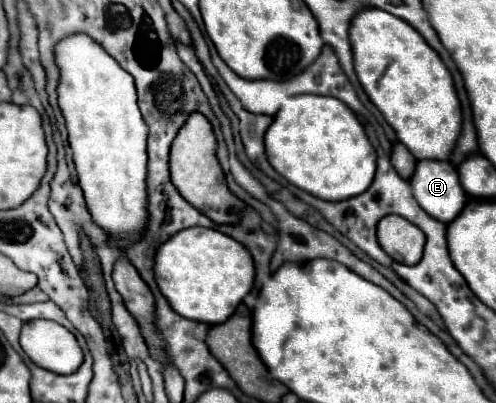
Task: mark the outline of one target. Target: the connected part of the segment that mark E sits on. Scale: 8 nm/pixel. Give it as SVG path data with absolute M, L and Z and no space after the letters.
M419 161L411 177L417 203L437 221L449 225L465 207L467 193L461 187L459 173L445 161Z

